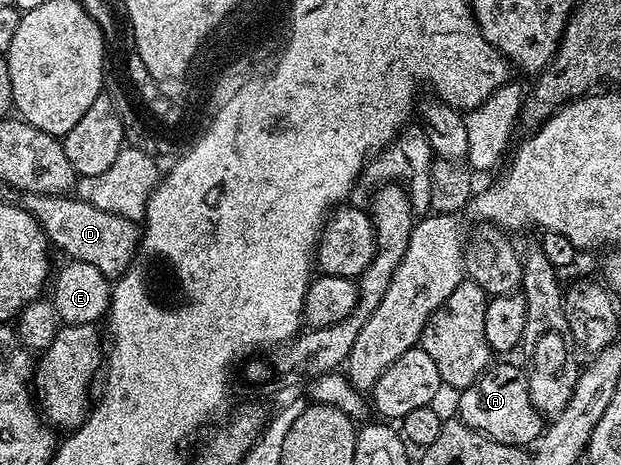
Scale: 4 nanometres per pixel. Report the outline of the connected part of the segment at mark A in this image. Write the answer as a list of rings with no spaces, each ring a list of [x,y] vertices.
[[[492,364],[468,389],[462,390],[458,397],[458,420],[477,431],[489,434],[497,439],[497,443],[531,447],[543,434],[545,418],[529,399],[527,375],[520,366],[518,369],[515,365]]]

